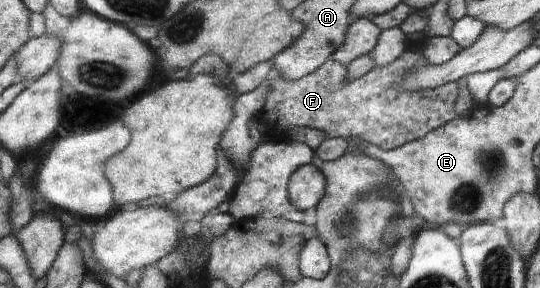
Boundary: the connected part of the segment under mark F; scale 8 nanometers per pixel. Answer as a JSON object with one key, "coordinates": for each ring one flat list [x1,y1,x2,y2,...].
{"coordinates":[[422,44,407,46,401,58,389,65,375,67,359,79,350,79,346,67,331,58,306,78,291,81,270,76,271,91,267,101,255,115,267,125,267,140,286,140,291,127,310,127,323,131,326,138,359,137,380,149,390,151,408,142,426,138,431,131,446,126,457,118,455,103,459,97,458,81,445,83,437,89,399,89,399,81,413,71,415,65,427,63,422,55]]}

